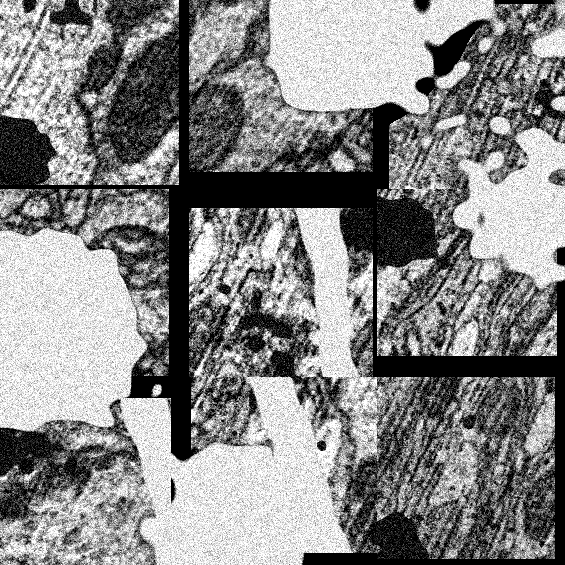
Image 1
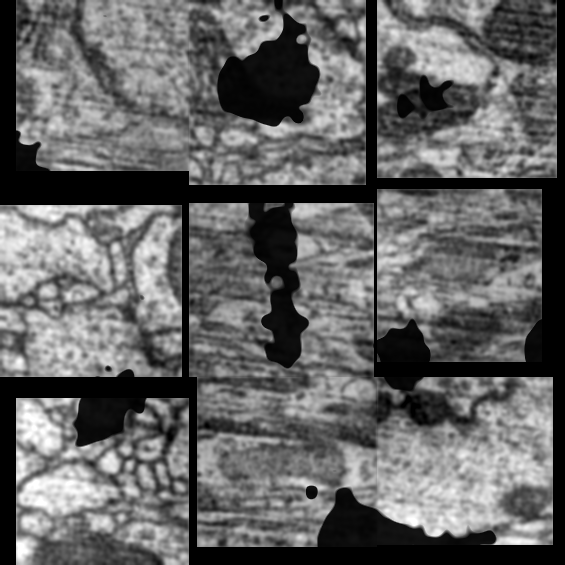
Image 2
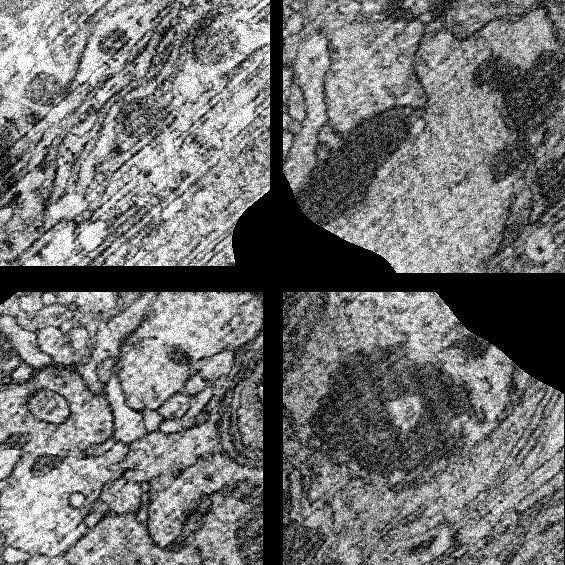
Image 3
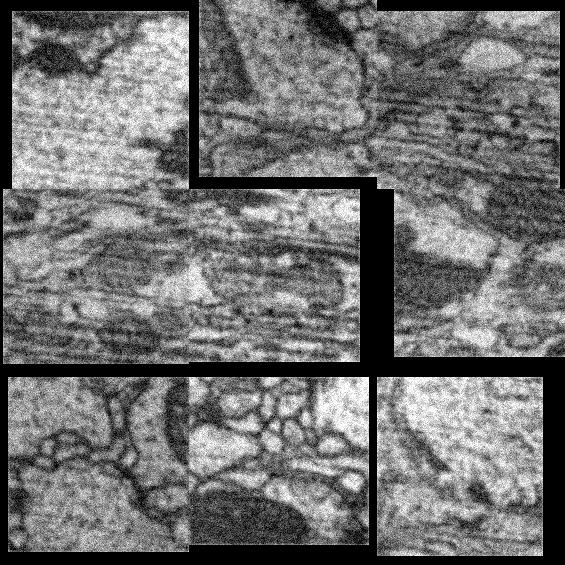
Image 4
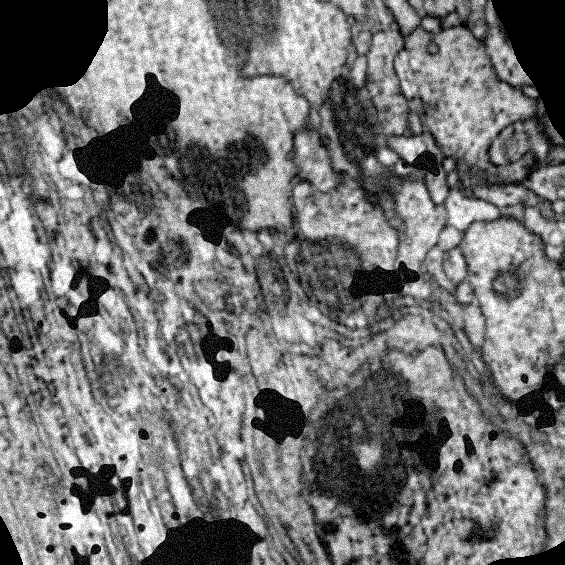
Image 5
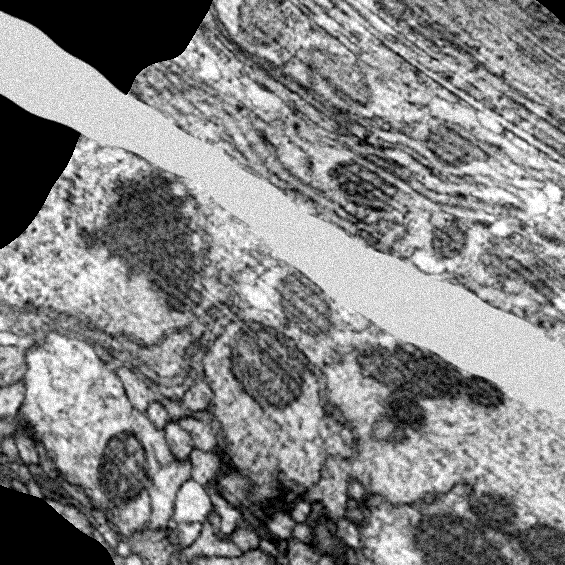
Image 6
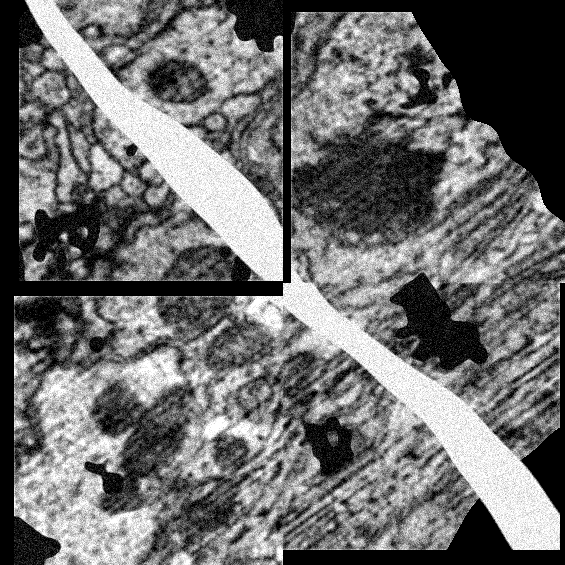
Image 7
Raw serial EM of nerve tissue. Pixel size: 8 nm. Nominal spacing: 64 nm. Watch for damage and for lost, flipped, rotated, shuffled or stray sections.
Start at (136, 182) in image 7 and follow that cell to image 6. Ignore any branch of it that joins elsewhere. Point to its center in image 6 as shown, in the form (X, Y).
(205, 468)

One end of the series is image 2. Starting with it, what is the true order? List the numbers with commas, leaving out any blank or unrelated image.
2, 4, 1, 6, 7, 5, 3

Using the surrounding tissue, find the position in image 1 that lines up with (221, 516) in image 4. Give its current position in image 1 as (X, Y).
(171, 88)

